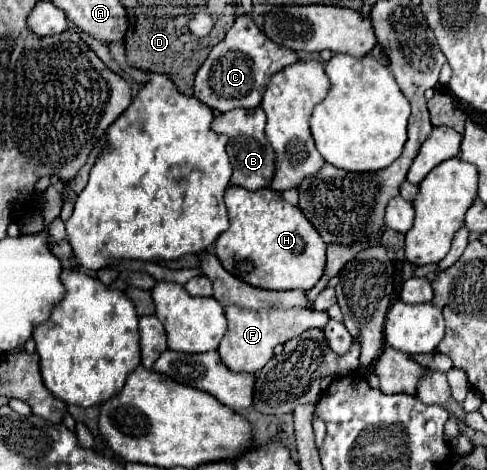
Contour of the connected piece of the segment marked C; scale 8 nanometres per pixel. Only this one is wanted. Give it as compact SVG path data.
M236 16L234 26L226 32L224 40L220 40L210 50L208 58L196 72L194 96L200 102L208 104L214 112L230 112L234 108L258 108L270 76L298 60L300 56L294 50L288 50L268 40L250 16Z

